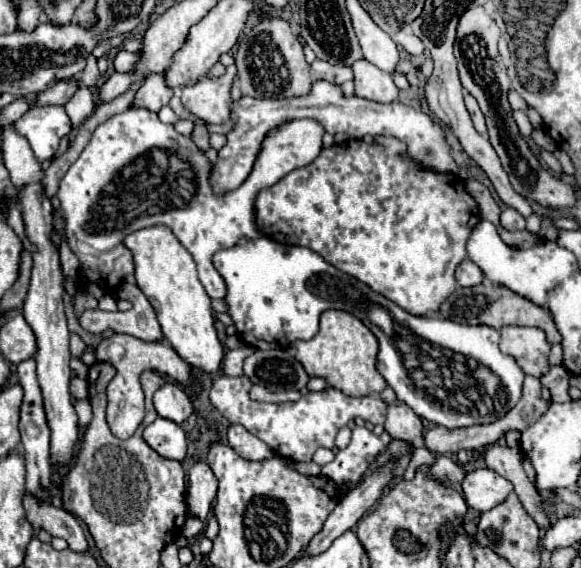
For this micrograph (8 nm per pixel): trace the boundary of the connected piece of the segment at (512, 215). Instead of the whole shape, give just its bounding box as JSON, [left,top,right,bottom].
[501,207,525,231]

